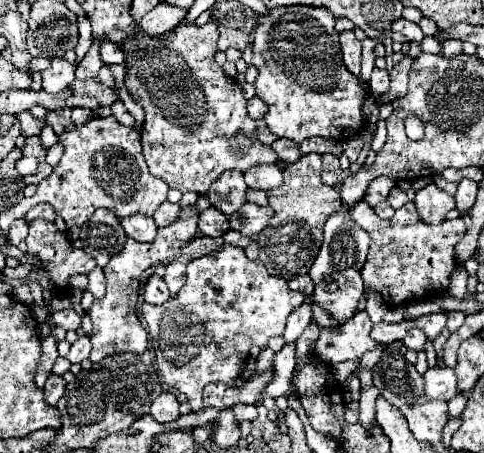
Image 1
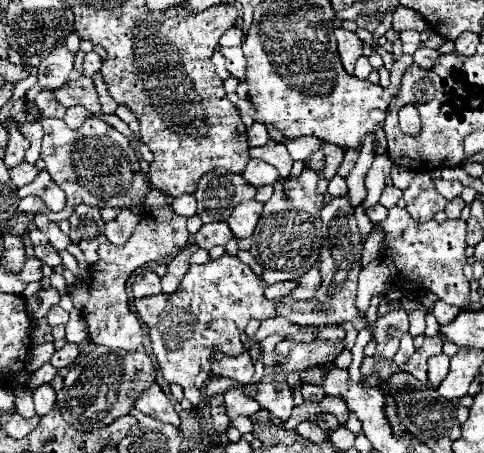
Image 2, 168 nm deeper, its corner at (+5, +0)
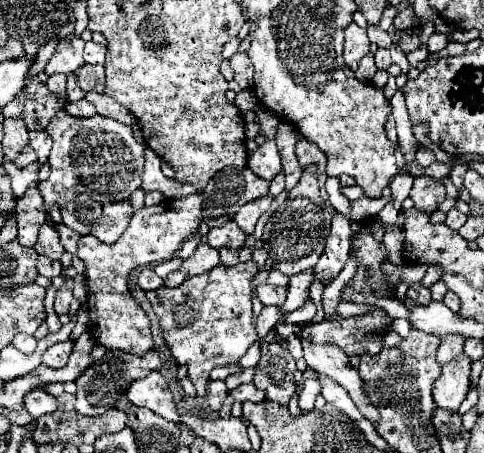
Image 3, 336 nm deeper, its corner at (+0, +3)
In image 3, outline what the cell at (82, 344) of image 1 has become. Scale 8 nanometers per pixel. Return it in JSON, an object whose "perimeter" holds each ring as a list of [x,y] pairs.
{"perimeter":[[[73,341],[55,343],[43,353],[43,357],[41,357],[43,365],[47,365],[47,367],[63,367],[67,363],[71,351],[73,351]]]}

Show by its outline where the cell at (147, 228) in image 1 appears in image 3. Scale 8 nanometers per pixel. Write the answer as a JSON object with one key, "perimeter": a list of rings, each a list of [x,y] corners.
{"perimeter":[[[129,199],[117,203],[105,203],[101,217],[91,225],[91,235],[95,235],[103,243],[115,243],[117,237],[123,235],[129,219],[133,215],[133,207]]]}

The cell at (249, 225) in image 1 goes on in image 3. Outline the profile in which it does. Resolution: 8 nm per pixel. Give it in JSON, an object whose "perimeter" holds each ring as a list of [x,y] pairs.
{"perimeter":[[[265,195],[265,197],[259,197],[259,199],[255,199],[255,201],[245,203],[245,205],[237,211],[237,215],[235,215],[237,225],[239,225],[245,233],[253,233],[257,219],[269,209],[271,201],[273,201],[273,197],[271,197],[271,195]]]}

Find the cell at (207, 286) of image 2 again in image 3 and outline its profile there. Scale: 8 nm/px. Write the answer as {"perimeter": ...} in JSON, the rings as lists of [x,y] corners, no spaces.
{"perimeter":[[[255,261],[239,263],[229,269],[219,265],[209,273],[185,279],[185,283],[177,289],[169,289],[163,285],[157,291],[147,293],[147,299],[155,315],[159,317],[163,337],[177,363],[189,367],[187,375],[193,381],[199,397],[207,393],[209,373],[213,367],[235,365],[259,339],[251,303],[251,279],[255,273]]]}

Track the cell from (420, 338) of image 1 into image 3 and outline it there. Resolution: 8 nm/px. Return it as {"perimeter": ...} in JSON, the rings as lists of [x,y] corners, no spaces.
{"perimeter":[[[413,283],[413,285],[409,285],[407,297],[413,299],[415,303],[429,303],[431,301],[431,291],[423,283]]]}

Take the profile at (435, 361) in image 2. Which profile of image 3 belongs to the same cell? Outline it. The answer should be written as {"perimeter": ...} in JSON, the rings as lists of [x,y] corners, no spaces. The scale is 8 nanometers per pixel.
{"perimeter":[[[447,335],[441,339],[439,351],[437,351],[437,361],[443,365],[449,359],[455,359],[459,353],[463,353],[463,343],[465,337],[463,335]]]}

